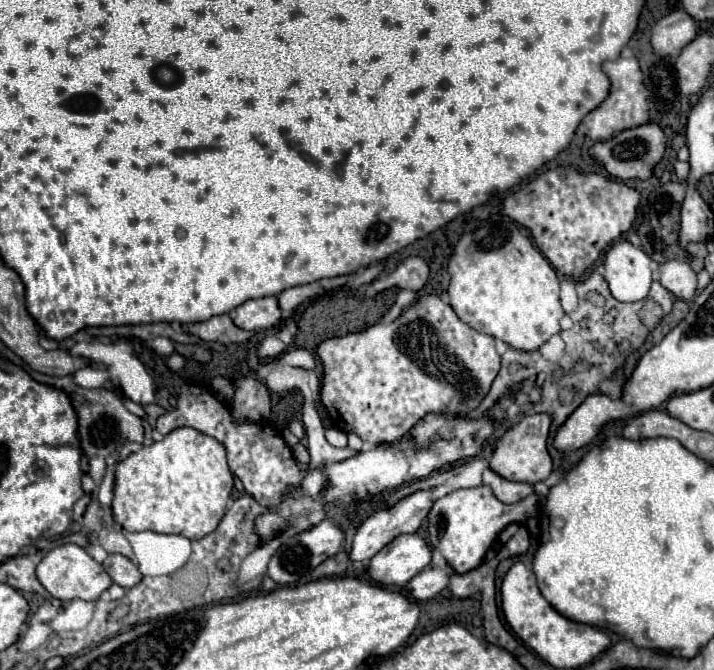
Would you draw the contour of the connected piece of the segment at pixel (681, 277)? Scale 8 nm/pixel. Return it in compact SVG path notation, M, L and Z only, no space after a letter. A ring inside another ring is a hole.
M668 261L660 265L660 283L682 301L696 295L696 271L686 261Z

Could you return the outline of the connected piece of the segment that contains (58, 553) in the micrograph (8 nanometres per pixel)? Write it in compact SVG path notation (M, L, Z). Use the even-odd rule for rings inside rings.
M66 543L66 545L60 545L60 547L52 549L38 563L36 575L38 575L38 581L46 587L46 591L60 601L72 601L72 599L94 601L112 583L110 575L104 571L104 567L100 563L96 563L80 545L74 545L74 543Z

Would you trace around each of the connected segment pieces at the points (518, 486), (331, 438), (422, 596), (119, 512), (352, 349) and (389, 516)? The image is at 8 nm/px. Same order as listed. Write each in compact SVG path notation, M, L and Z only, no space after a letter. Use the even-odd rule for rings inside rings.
M490 469L484 471L484 485L488 485L492 489L492 493L496 495L496 499L506 503L506 505L518 503L518 501L522 501L524 497L528 497L532 493L532 485L506 481L506 479L502 479L500 475L496 475Z
M328 429L326 431L326 439L328 443L332 443L334 447L346 447L346 433L340 429Z
M428 567L420 571L416 577L412 577L404 589L410 593L410 599L414 601L432 599L448 585L450 571L450 567Z
M180 427L162 441L130 453L116 465L114 521L126 531L148 529L202 539L212 533L224 517L232 487L234 475L228 469L224 445L192 427Z
M440 295L420 297L412 307L408 307L406 311L402 311L402 315L396 321L388 323L388 325L376 323L376 325L372 325L372 327L368 327L368 329L364 329L360 333L350 333L350 335L344 335L344 337L328 339L328 341L320 343L318 355L320 355L322 363L324 363L324 379L322 379L322 391L320 391L320 397L322 397L324 407L328 409L330 417L336 421L336 427L338 427L338 419L340 419L340 423L344 425L344 431L346 433L358 435L368 445L384 445L384 443L392 445L392 443L396 443L400 439L406 439L410 435L410 429L418 421L422 421L426 415L430 415L430 413L434 413L434 415L446 415L446 417L450 417L450 415L456 415L456 417L470 415L482 403L482 399L488 395L490 385L496 379L498 369L500 369L500 355L494 349L494 337L484 335L484 333L478 333L472 327L468 327L466 323L462 323L458 319L458 315L454 313L454 309Z
M424 489L424 491L416 491L404 499L400 499L394 507L390 507L390 511L372 511L368 515L368 519L364 519L354 535L354 543L352 543L352 551L350 551L350 559L352 561L368 561L372 555L376 555L376 551L380 551L382 547L386 547L394 537L402 535L402 533L416 533L422 525L422 521L426 519L428 511L432 509L432 489Z

